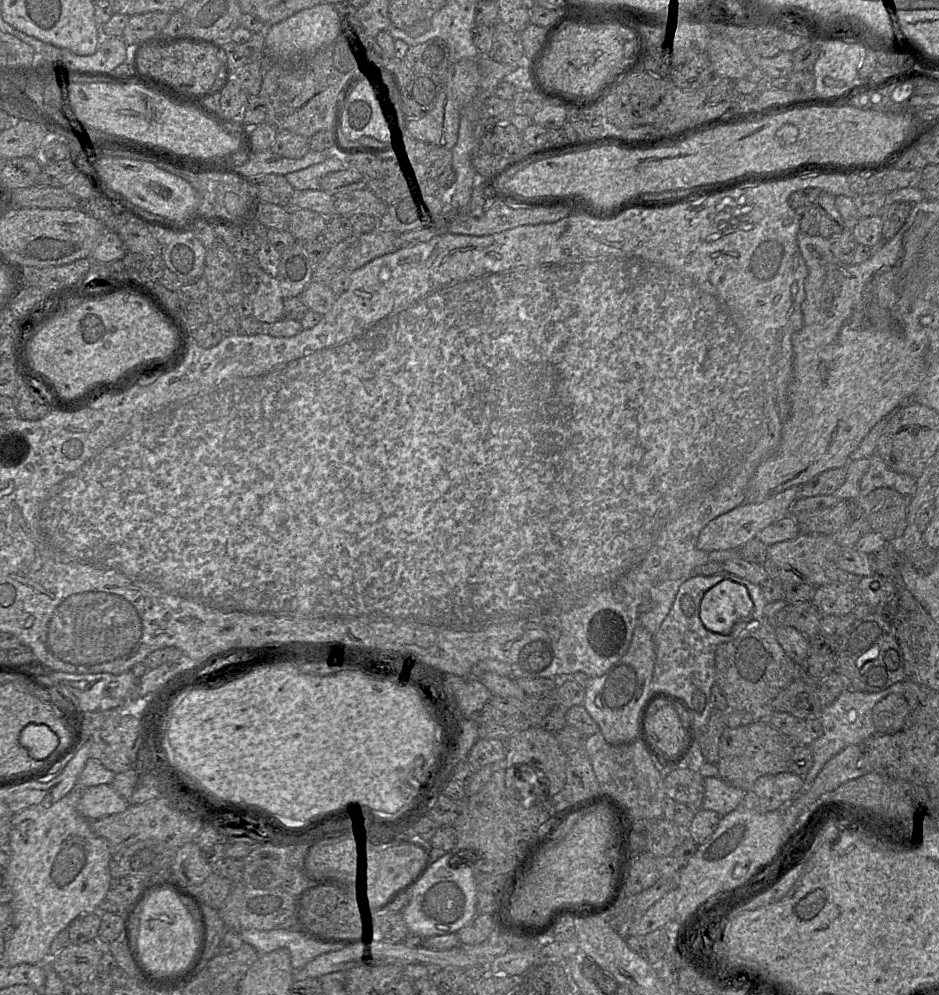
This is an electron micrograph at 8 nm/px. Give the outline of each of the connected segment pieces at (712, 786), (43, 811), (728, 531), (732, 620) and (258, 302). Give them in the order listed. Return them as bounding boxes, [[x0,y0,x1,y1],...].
[[701,776,746,817],[5,783,112,966],[696,486,798,552],[700,579,753,634],[251,269,284,324]]

